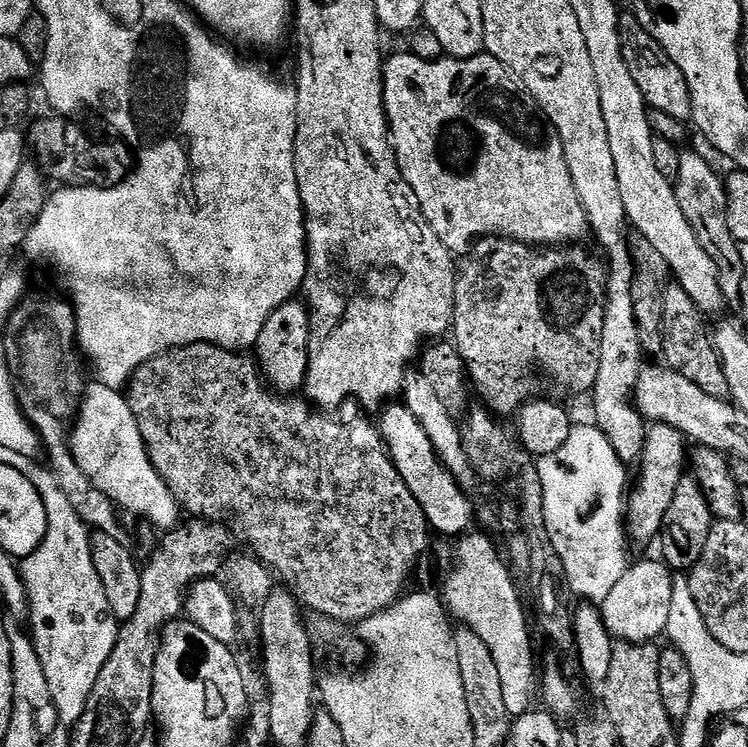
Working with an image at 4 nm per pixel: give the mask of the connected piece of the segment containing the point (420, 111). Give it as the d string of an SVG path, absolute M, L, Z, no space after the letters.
M408 50L398 53L397 56L389 55L384 65L384 105L388 114L388 130L392 147L396 150L398 166L406 180L410 182L420 208L424 211L424 217L453 253L460 254L464 247L467 249L473 242L489 236L521 240L524 244L533 246L572 246L583 241L580 239L584 235L589 235L588 214L574 186L574 178L570 176L570 166L566 166L566 150L562 146L562 138L558 130L548 121L548 115L540 108L539 102L508 71L507 66L498 62L498 58L481 54L465 60L441 58L427 61Z

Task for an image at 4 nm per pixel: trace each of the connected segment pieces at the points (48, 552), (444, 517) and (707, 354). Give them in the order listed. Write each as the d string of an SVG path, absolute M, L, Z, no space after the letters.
M9 452L6 462L14 466L14 470L26 474L30 482L34 482L34 490L38 490L42 498L42 506L46 506L46 538L38 546L38 550L34 550L34 554L23 557L19 561L18 567L28 591L26 620L30 625L32 645L38 650L38 658L42 658L42 667L46 670L46 682L50 682L50 694L54 698L54 706L58 710L60 721L75 726L84 716L86 704L98 682L100 671L106 666L110 654L114 651L118 621L112 615L110 602L106 602L106 590L102 586L102 578L94 568L92 532L78 514L78 510L70 506L70 498L66 498L62 486L58 486L56 475L43 463L22 458L22 454Z
M392 402L383 409L382 415L384 417L378 420L380 435L388 445L388 452L392 455L398 474L402 474L406 486L410 486L410 494L418 498L433 533L463 537L471 529L468 527L472 524L472 518L474 522L474 510L472 514L472 500L460 489L463 488L461 481L441 463L426 430L410 408L403 403Z
M672 283L669 288L666 290L666 314L664 315L664 350L663 355L665 357L669 356L671 367L675 368L677 372L680 372L686 378L690 378L690 382L694 382L694 386L702 386L702 390L706 390L706 394L711 396L718 396L721 398L727 397L729 395L728 382L726 380L726 370L722 362L720 361L720 353L716 350L716 345L714 343L713 337L710 335L710 328L708 332L708 324L706 321L705 313L696 305L694 298L690 298L690 294L686 294L686 290L678 283Z

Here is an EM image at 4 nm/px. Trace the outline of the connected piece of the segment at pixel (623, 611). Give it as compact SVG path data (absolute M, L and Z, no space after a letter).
M640 560L637 564L635 561L626 570L626 574L618 578L614 590L610 590L610 594L602 602L605 625L617 641L647 644L655 641L655 636L663 637L668 631L670 598L674 598L674 572L667 564L656 560Z

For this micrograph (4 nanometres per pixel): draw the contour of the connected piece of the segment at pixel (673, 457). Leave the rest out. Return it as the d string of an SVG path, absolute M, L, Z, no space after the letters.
M653 423L644 443L643 454L640 459L640 480L631 491L626 506L626 522L631 539L636 543L653 542L663 533L665 514L669 512L670 504L674 500L674 493L678 490L678 483L686 474L688 464L688 442L686 437L676 427Z

